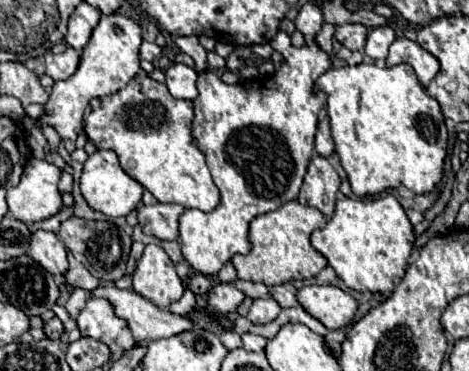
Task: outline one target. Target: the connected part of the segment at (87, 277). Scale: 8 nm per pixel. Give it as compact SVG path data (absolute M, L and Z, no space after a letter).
M68 252L67 255L70 265L69 271L67 271L67 275L65 275L65 279L69 279L71 285L77 285L77 287L85 289L87 293L93 291L93 289L99 285L99 281L97 281L85 267L81 267L81 265L77 263L71 252Z

